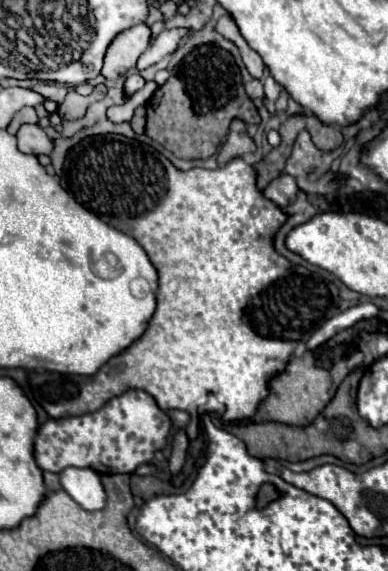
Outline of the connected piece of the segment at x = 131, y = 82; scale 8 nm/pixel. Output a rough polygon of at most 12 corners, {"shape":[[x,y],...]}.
{"shape":[[140,73],[126,77],[124,91],[130,97],[134,91],[144,87]]}

